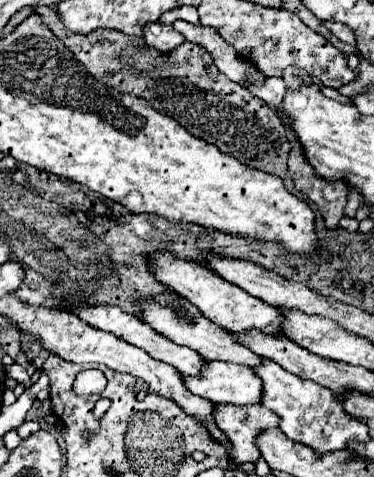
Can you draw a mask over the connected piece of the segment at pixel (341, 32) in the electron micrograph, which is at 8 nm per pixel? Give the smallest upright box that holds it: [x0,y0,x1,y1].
[323,21,357,47]

